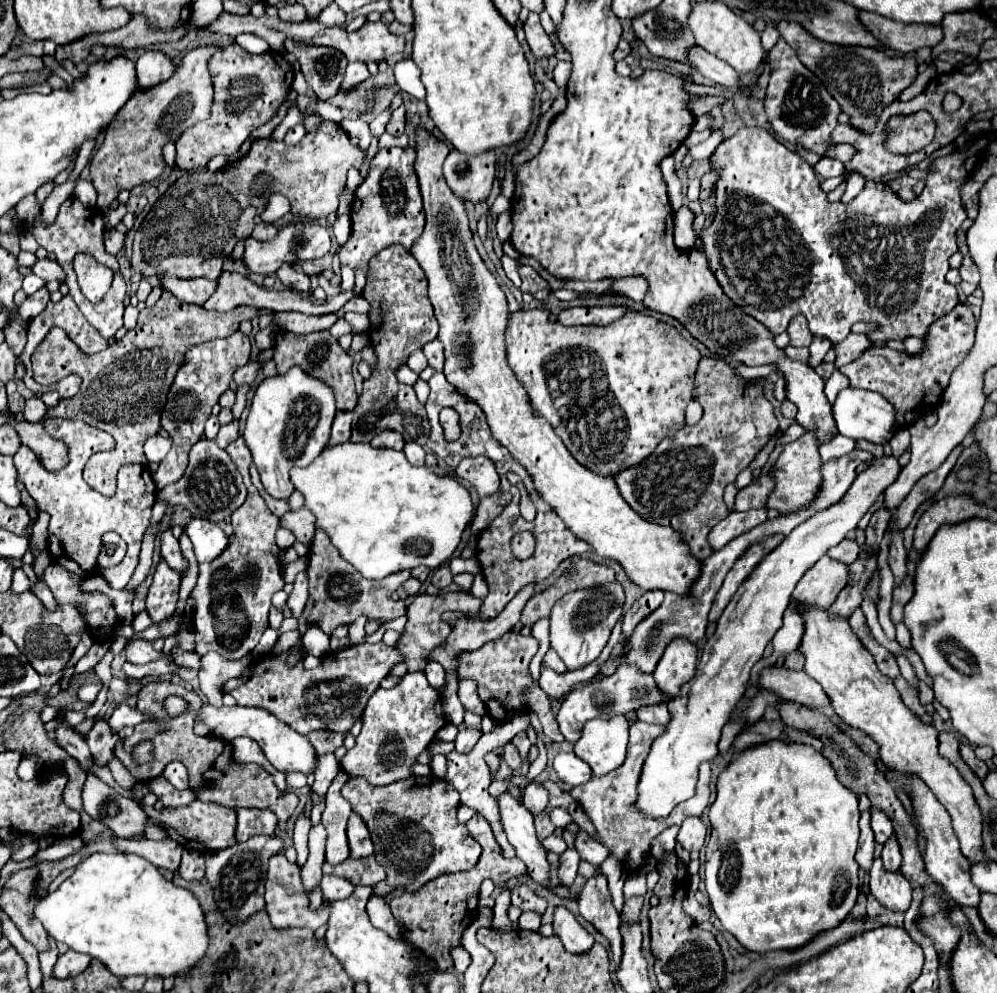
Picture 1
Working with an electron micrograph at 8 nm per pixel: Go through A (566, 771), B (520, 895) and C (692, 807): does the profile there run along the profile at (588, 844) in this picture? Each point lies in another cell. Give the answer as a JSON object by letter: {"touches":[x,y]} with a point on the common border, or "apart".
{"A":"apart","B":"apart","C":{"touches":[606,847]}}

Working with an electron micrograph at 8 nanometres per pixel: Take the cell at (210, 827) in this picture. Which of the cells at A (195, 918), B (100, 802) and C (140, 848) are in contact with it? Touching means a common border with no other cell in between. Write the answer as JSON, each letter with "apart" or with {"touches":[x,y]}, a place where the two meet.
{"A":"apart","B":{"touches":[142,809]},"C":{"touches":[175,842]}}

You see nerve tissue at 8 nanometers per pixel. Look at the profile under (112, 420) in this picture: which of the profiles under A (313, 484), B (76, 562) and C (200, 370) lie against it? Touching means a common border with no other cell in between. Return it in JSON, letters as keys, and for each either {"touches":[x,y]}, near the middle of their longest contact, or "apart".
{"A":"apart","B":{"touches":[96,452]},"C":{"touches":[180,366]}}

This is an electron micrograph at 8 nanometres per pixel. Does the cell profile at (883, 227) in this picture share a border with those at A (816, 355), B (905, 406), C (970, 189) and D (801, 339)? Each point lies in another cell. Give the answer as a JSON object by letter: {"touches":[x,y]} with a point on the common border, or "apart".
{"A":{"touches":[824,337]},"B":{"touches":[940,318]},"C":{"touches":[961,198]},"D":{"touches":[807,323]}}

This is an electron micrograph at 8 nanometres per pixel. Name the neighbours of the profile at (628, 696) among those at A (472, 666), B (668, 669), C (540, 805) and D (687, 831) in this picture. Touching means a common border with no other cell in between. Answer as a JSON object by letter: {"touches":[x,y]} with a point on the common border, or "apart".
{"A":{"touches":[559,729]},"B":{"touches":[660,686]},"C":"apart","D":"apart"}

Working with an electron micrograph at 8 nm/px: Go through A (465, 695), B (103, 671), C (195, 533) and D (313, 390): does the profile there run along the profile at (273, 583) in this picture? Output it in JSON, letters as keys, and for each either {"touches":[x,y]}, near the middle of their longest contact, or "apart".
{"A":"apart","B":"apart","C":{"touches":[219,555]},"D":{"touches":[249,448]}}

